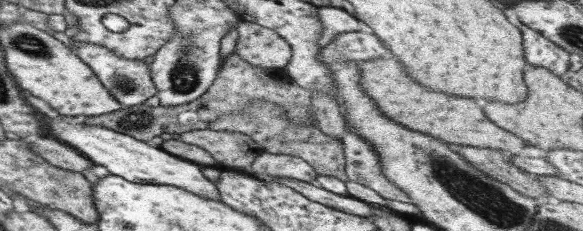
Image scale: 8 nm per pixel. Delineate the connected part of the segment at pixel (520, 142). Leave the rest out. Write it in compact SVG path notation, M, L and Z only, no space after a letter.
M376 58L368 62L358 61L357 64L362 73L360 74L362 91L374 101L384 117L400 123L402 127L430 134L450 146L496 149L511 155L520 154L524 147L530 145L523 138L499 128L488 120L482 105L478 104L480 101L474 102L470 98L456 98L456 96L426 90L420 84L412 82L406 76L402 64L398 64L396 60Z

